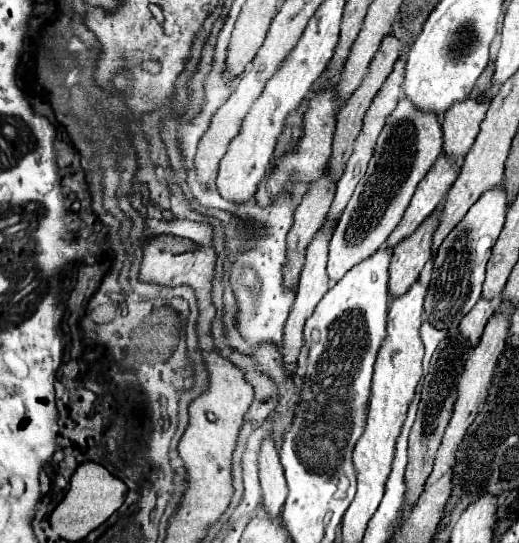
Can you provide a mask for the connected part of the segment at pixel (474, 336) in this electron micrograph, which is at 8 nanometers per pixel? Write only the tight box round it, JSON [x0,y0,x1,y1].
[459,299,493,347]

